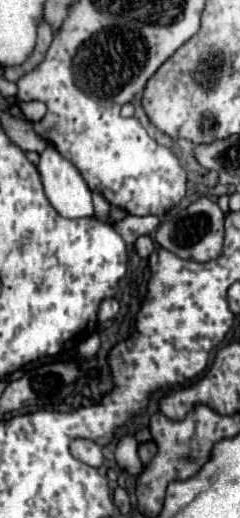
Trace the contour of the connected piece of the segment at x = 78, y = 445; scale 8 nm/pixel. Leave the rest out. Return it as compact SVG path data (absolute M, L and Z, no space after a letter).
M75 438L69 446L73 458L93 466L93 468L99 468L103 464L103 454L101 454L101 446L95 444L93 440L85 440L85 438Z

